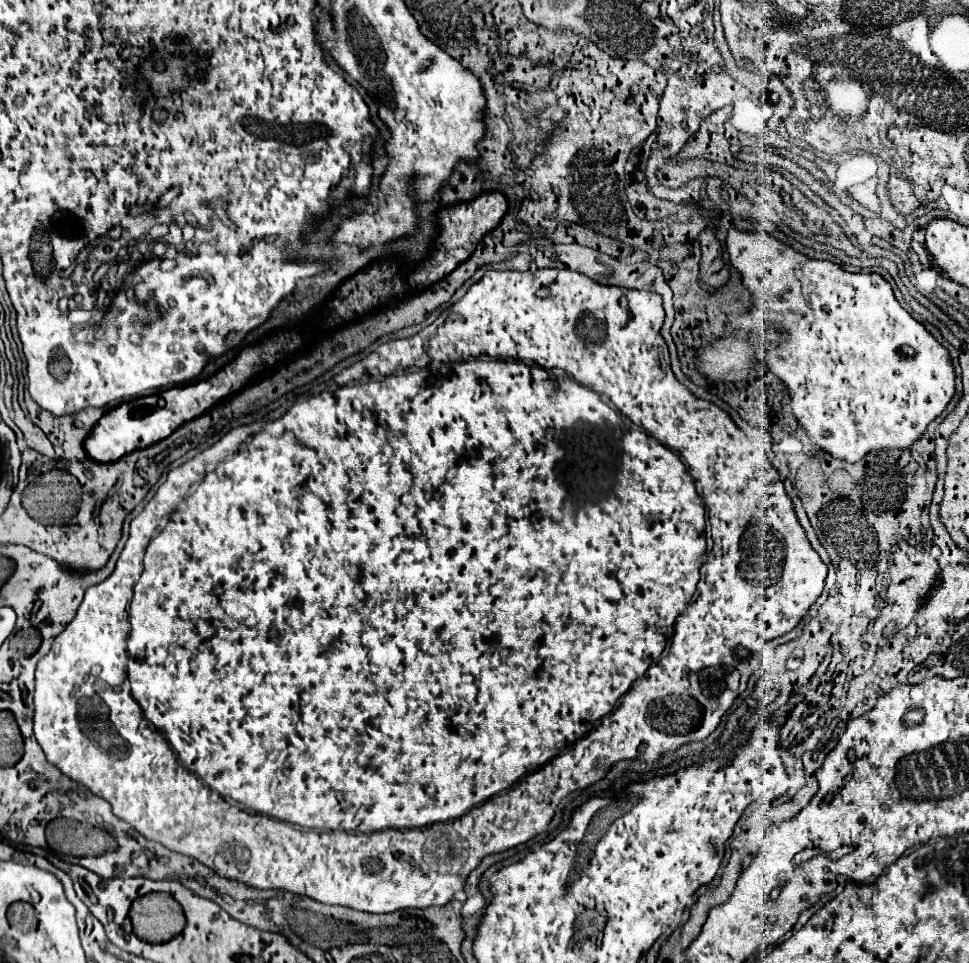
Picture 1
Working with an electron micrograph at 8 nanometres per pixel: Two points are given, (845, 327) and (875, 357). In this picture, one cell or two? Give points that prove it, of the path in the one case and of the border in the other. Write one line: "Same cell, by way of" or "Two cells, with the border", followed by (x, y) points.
Same cell, by way of (852, 334)

